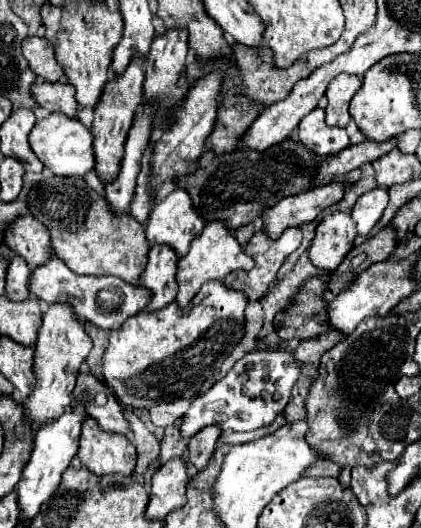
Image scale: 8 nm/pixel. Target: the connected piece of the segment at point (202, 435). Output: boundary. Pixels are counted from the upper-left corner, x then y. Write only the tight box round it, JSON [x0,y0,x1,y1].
[189,426,221,470]

